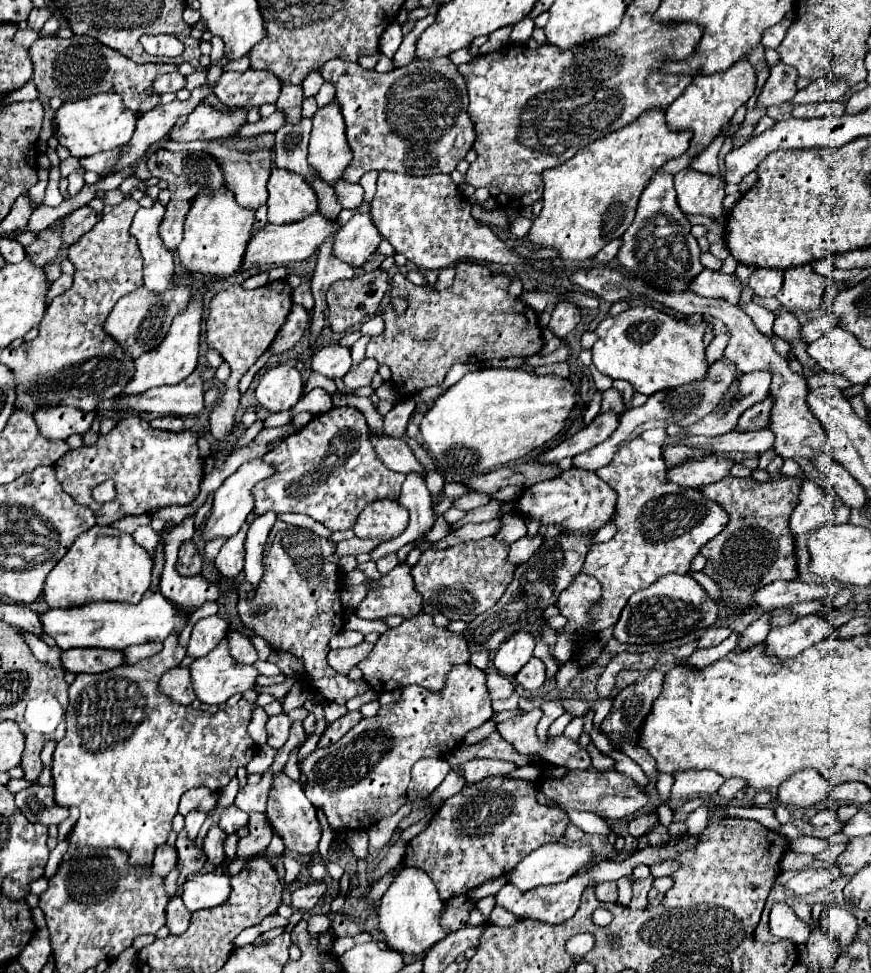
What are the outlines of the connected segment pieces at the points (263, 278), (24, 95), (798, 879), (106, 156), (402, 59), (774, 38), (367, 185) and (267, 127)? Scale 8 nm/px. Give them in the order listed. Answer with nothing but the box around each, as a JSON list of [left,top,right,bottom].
[[241,271,267,289],[7,81,39,103],[785,867,831,895],[79,147,125,175],[393,14,436,67],[761,19,791,49],[358,170,378,203],[239,111,285,135]]

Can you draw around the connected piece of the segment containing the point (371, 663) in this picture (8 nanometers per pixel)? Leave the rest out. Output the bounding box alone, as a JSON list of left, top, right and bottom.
[357,613,471,695]

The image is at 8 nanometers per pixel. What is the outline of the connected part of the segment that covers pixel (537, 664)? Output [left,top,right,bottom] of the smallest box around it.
[515,657,545,689]

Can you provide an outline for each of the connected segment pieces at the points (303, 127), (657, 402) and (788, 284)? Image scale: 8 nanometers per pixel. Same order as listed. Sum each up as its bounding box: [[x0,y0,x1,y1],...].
[[275,117,317,183],[573,359,737,471],[777,265,831,311]]

